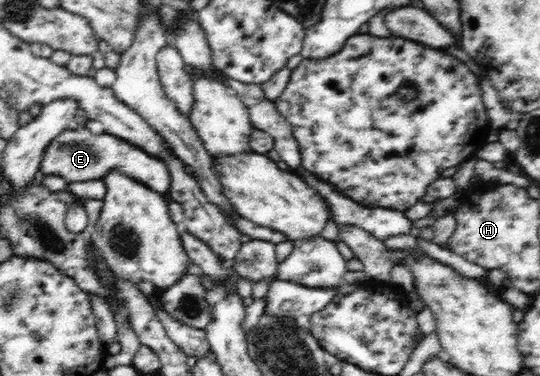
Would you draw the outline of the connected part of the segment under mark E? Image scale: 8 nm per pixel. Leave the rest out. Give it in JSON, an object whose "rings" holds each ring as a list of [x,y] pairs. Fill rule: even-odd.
{"rings":[[[74,126],[58,134],[47,146],[40,162],[39,176],[60,176],[67,184],[102,179],[107,172],[118,170],[125,176],[133,176],[155,192],[166,195],[171,186],[167,165],[134,144],[119,137],[101,133],[93,134],[87,127]]]}

